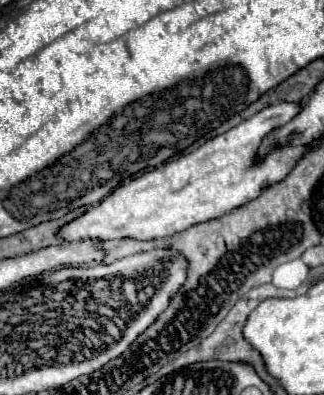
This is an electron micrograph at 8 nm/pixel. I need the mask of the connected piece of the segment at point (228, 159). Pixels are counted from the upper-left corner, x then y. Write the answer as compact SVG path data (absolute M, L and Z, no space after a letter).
M279 103L273 107L267 107L259 113L255 113L251 119L239 123L237 127L229 129L223 135L217 135L209 141L205 141L199 149L191 151L189 155L183 155L179 159L167 161L159 167L155 167L153 171L147 171L145 175L119 185L111 195L107 195L105 199L101 199L97 205L89 207L83 215L75 217L73 221L65 223L57 235L65 241L81 241L81 239L93 239L99 243L107 243L107 241L115 241L115 239L137 239L137 241L151 241L151 239L163 239L169 237L173 233L185 231L191 225L221 217L225 213L229 213L235 207L241 207L245 203L249 203L251 199L255 199L261 189L267 183L277 183L277 179L283 179L289 173L289 167L293 167L293 163L297 163L307 149L305 147L275 147L261 165L255 165L255 153L257 147L261 143L261 139L275 127L285 125L287 121L291 121L299 111L299 103Z

